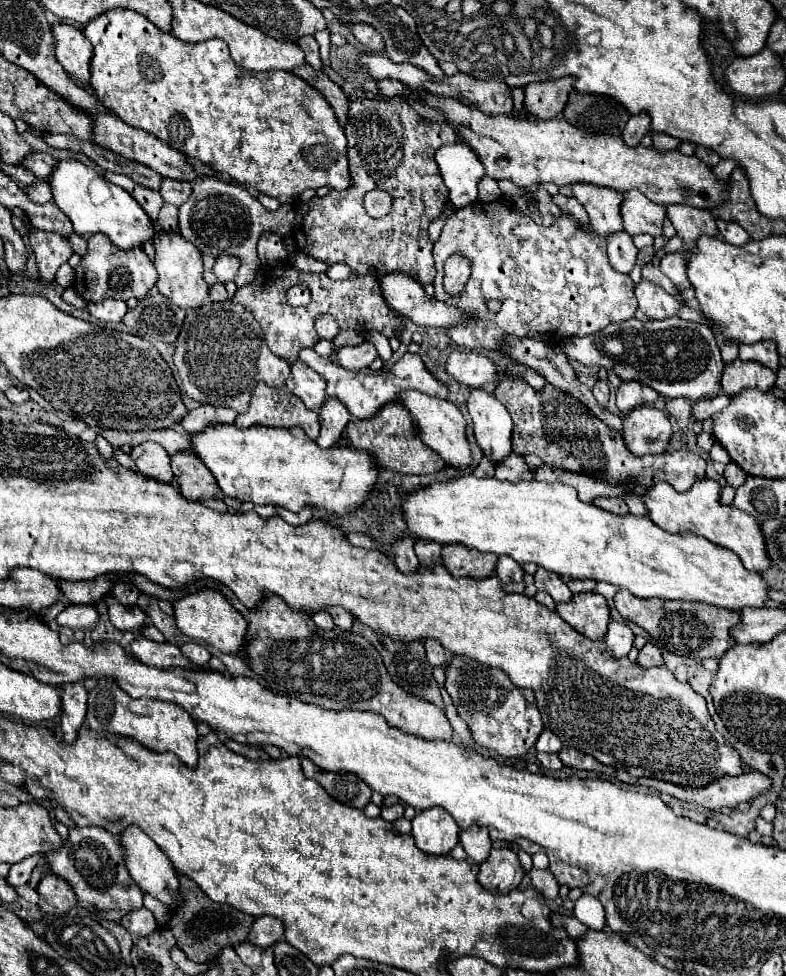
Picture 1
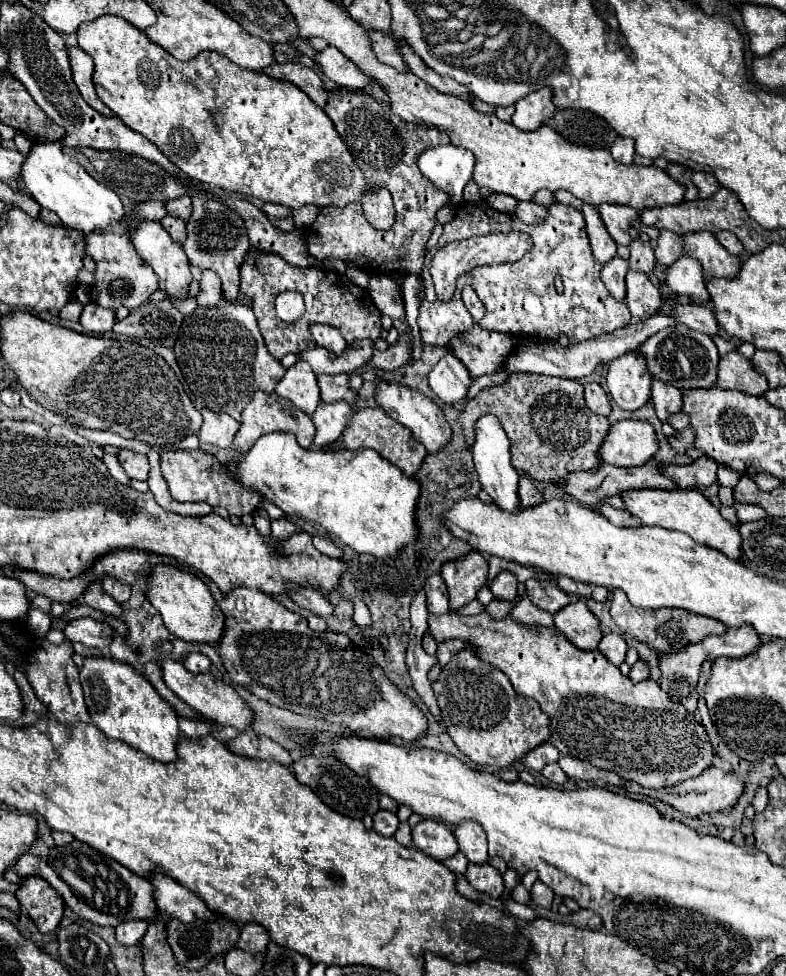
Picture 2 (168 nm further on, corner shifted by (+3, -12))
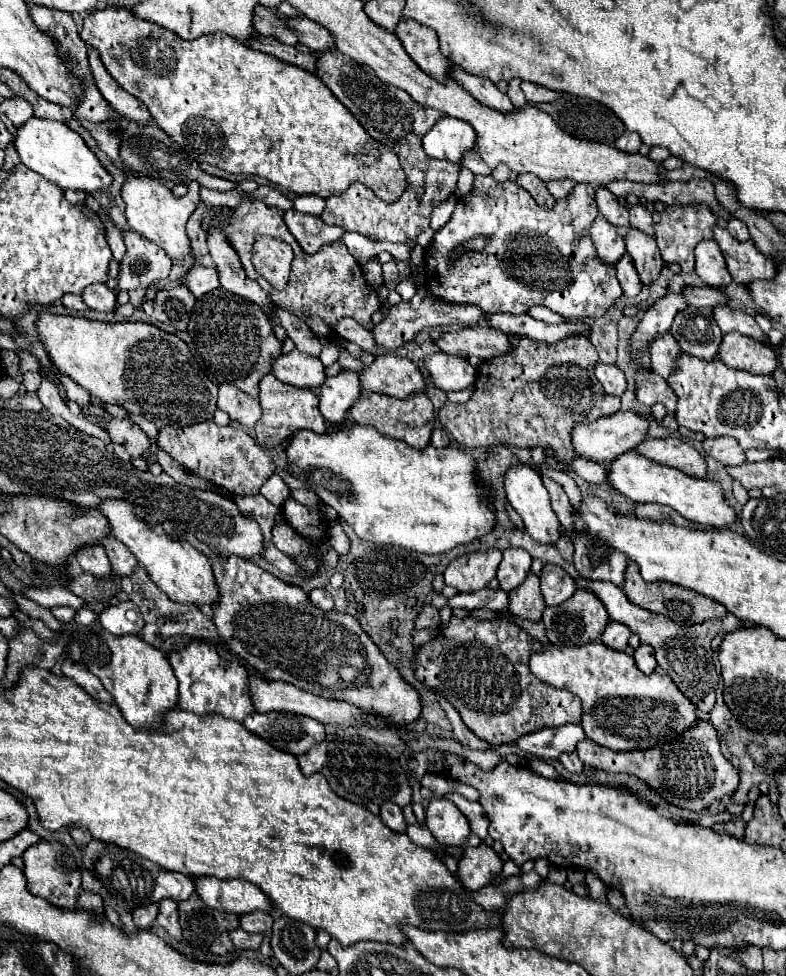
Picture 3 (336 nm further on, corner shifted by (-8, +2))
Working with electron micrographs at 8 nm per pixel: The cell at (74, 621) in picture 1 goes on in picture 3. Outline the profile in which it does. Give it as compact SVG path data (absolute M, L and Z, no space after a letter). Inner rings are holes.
M131 600L105 608L103 612L97 614L97 622L115 636L139 634L143 628L143 618L139 614L139 608L135 608L135 604L131 604Z

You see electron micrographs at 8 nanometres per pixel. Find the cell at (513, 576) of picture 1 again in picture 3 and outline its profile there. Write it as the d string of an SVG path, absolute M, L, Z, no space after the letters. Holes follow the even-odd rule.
M521 548L505 550L497 570L497 580L501 584L501 590L511 592L513 588L517 588L529 574L529 566L531 566L531 556L527 550Z

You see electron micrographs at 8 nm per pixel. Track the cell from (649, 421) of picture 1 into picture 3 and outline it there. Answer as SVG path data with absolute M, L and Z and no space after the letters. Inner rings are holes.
M619 410L613 416L603 416L591 424L575 424L573 428L573 448L575 452L579 452L579 456L585 456L589 460L595 462L611 462L617 456L621 456L623 452L629 452L633 448L637 448L639 442L643 442L649 434L649 420L637 412L623 412Z

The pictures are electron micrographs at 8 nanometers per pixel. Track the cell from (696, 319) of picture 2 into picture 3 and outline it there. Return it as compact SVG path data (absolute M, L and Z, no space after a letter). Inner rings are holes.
M719 304L713 308L713 316L723 334L727 332L741 332L745 336L753 336L757 340L765 340L765 334L757 326L755 318L743 310L735 310L729 304Z

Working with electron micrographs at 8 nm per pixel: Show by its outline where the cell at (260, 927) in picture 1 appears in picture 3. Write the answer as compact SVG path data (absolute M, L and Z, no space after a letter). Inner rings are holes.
M257 910L257 912L241 916L241 928L249 934L255 934L255 932L267 934L267 932L271 932L271 926L273 926L273 914L271 912Z

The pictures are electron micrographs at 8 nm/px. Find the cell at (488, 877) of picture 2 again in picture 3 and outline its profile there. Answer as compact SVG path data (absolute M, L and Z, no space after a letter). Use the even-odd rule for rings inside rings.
M481 842L475 848L465 846L465 854L459 860L459 880L469 890L481 890L493 882L503 870L503 860L499 854Z

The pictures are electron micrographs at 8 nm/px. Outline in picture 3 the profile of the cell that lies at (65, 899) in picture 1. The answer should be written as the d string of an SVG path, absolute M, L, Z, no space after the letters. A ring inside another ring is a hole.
M39 842L39 844L25 850L23 862L25 862L23 872L27 878L27 888L31 894L45 898L47 902L55 904L61 910L75 910L77 894L81 888L81 872L77 868L71 852L63 844Z

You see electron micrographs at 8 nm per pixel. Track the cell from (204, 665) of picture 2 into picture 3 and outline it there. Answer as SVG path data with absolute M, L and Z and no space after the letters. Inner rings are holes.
M193 640L187 648L169 654L169 664L179 680L179 708L205 716L221 714L227 720L243 722L245 716L253 712L249 690L247 690L247 670L237 662L223 660L215 646L205 640Z

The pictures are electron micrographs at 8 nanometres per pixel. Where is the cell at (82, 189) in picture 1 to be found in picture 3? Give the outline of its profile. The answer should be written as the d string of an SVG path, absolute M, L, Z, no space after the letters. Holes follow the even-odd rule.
M31 118L17 130L13 146L17 148L21 162L27 168L41 174L45 180L57 184L63 190L81 190L85 194L95 194L101 190L109 190L113 184L113 176L101 166L101 162L87 148L83 138L73 132L65 122Z

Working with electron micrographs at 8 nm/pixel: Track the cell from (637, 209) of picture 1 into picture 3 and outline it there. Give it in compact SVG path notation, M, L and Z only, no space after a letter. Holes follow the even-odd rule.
M597 188L595 200L597 200L599 214L603 218L607 218L613 226L629 226L629 210L627 210L627 206L617 196L613 196L607 188Z

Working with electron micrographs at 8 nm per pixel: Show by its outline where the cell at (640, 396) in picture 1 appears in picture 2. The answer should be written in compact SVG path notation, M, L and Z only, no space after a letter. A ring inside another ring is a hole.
M630 350L608 364L608 392L624 410L638 410L650 400L648 364L640 350Z

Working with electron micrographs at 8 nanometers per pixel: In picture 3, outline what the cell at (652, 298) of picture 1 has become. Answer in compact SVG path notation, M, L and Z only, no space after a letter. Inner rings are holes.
M631 228L631 232L625 236L625 242L643 286L651 286L653 280L659 278L661 268L665 266L655 238Z

